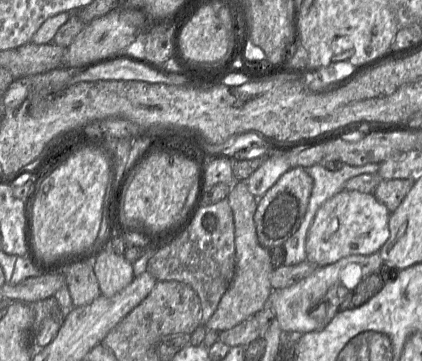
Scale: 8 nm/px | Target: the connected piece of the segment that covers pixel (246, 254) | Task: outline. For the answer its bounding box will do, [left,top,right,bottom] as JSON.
[205,181,274,332]

